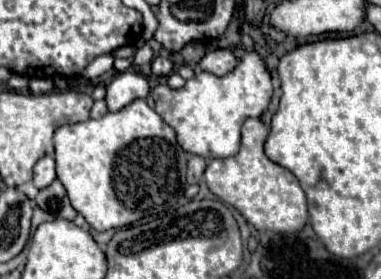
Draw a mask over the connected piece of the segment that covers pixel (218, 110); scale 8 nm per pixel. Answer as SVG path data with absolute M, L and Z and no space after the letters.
M247 52L235 70L223 78L197 68L195 76L181 90L171 90L167 84L159 84L153 90L155 112L175 130L179 146L205 160L237 154L245 118L259 118L267 110L271 94L271 74L257 52Z

